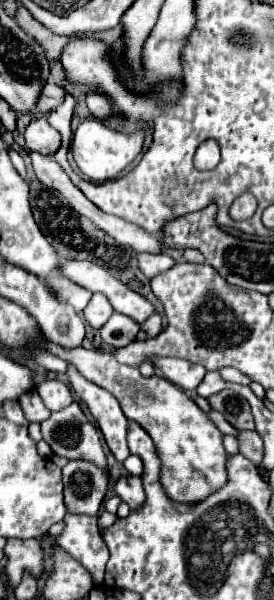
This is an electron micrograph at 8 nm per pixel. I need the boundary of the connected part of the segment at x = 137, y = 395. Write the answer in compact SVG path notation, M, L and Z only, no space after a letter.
M43 331L39 341L33 347L19 349L19 355L25 361L29 361L29 359L35 359L35 353L39 351L47 351L75 365L85 379L111 391L117 397L125 417L129 421L137 421L151 435L157 455L161 459L159 481L169 499L177 503L199 503L211 493L215 493L217 489L221 489L225 481L229 481L227 469L225 469L227 451L223 447L223 433L213 425L209 415L205 415L193 403L193 399L185 391L171 385L165 377L161 377L159 373L155 373L153 377L143 377L137 367L121 365L113 357L113 353L103 353L103 351L85 349L85 347L61 349L61 345L49 341Z

